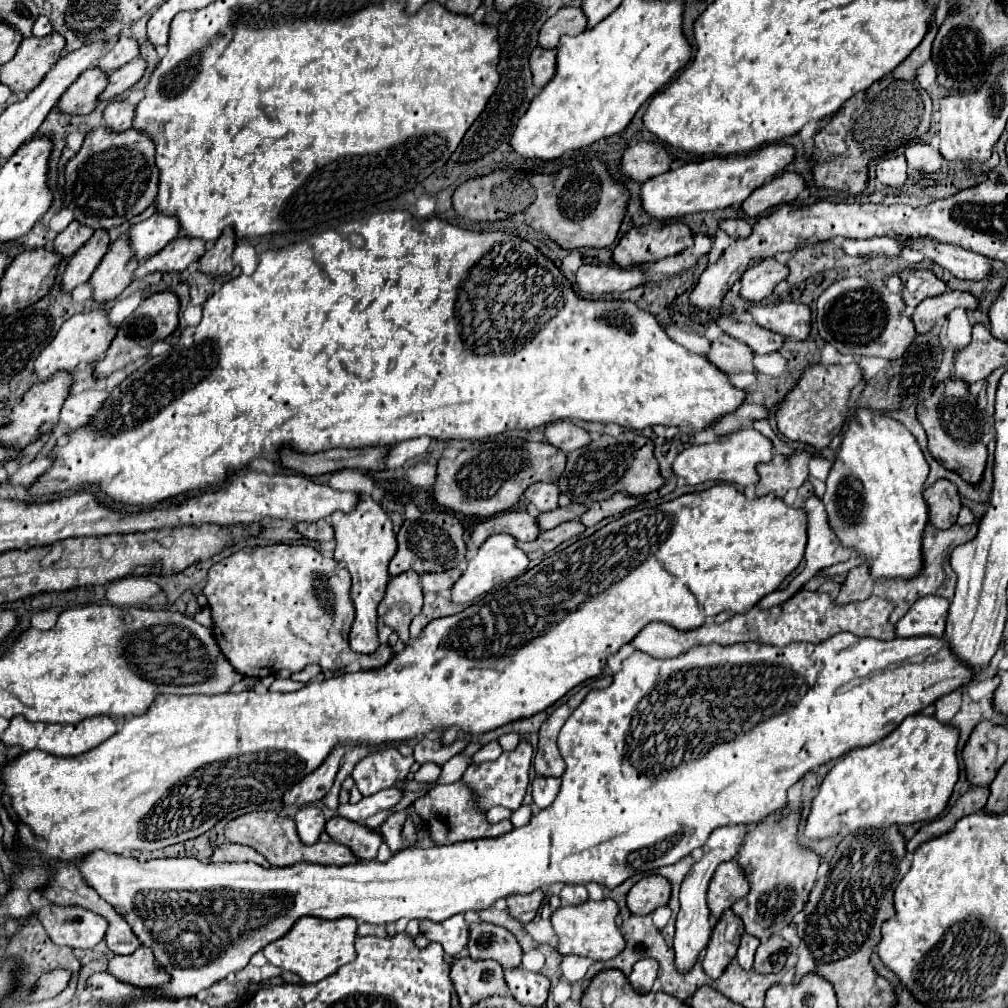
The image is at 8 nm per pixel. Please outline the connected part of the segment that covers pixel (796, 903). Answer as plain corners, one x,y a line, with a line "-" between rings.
793,812
789,818
779,820
779,814
767,816
755,830
745,836
745,844
739,850
739,866
749,882
749,894
733,904
733,912
743,920
745,932
767,940
773,934
779,934
785,926
793,922
793,916
805,906
809,892
817,878
819,856
815,852
803,850
795,844
799,812

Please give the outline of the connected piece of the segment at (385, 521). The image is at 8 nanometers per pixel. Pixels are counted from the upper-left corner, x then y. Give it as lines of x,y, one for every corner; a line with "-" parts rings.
361,494
359,504
353,512
331,514
331,526
335,528
335,560
343,560
349,574
351,574
351,600
355,604
355,622
351,626
349,642
355,652
371,654
379,648
379,632
377,632
377,606
385,598
385,588
389,584
387,566
397,552
395,532
391,518
385,514
381,504
377,504
371,496

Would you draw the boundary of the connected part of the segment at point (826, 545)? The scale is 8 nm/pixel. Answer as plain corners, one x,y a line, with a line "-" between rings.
811,496
807,502
805,502
805,512
807,512
807,548
805,548
805,570
803,570
798,576
796,576
787,588
783,590
776,590
759,601
760,608
769,609
773,606
779,605
781,602
791,598
808,580
811,580
821,568
825,566
831,566
831,564
837,564
837,562
843,562
847,560
853,552
847,550
847,548
841,548
837,536
831,532
829,524
827,524
827,512
823,508
823,502
817,498
817,496

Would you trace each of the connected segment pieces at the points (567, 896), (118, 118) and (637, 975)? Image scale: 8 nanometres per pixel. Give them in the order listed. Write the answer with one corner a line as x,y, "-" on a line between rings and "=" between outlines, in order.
577,884
577,886
563,886
561,888
561,900
563,904
581,904
587,900
587,890
583,884
=
111,102
103,112
105,126
113,132
121,132
121,130
131,128
133,110
135,110
135,106
129,106
125,102
=
641,960
633,966
633,972
629,974
629,982
633,986
633,990
641,992
641,994
647,994
657,978
657,968
659,964
655,960

